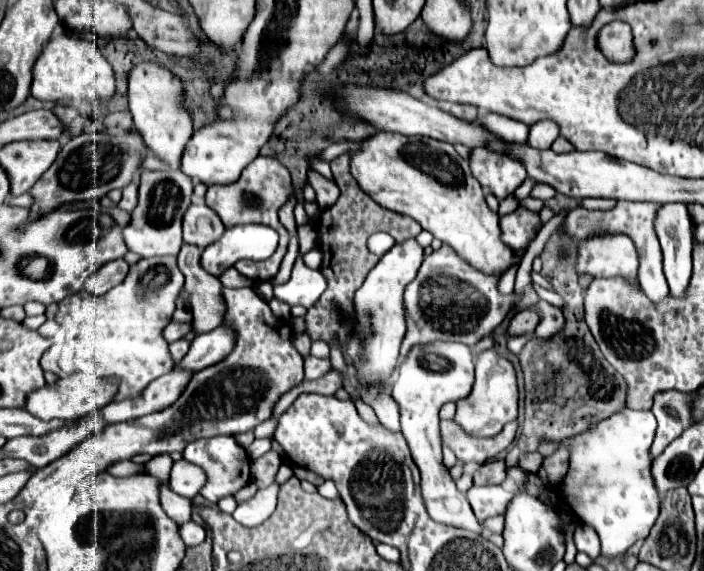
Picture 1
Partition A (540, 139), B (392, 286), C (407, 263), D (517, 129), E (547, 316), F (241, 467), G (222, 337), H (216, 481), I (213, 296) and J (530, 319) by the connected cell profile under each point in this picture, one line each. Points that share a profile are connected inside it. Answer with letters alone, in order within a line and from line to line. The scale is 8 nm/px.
A
B C
D
E
F H
G
I
J

